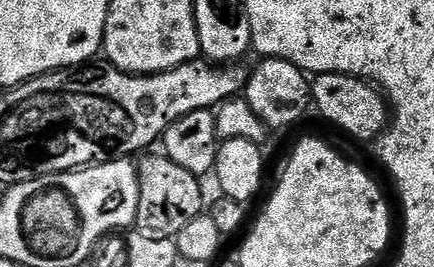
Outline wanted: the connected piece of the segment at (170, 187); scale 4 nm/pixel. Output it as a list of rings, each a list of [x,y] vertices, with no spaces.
[[[164,153],[148,155],[144,156],[145,160],[137,163],[139,209],[136,230],[154,237],[176,237],[183,225],[195,221],[195,217],[203,214],[207,199],[205,201],[205,195],[201,192],[202,180],[187,173],[187,169],[179,169],[179,165],[175,165],[175,161],[168,159]]]

